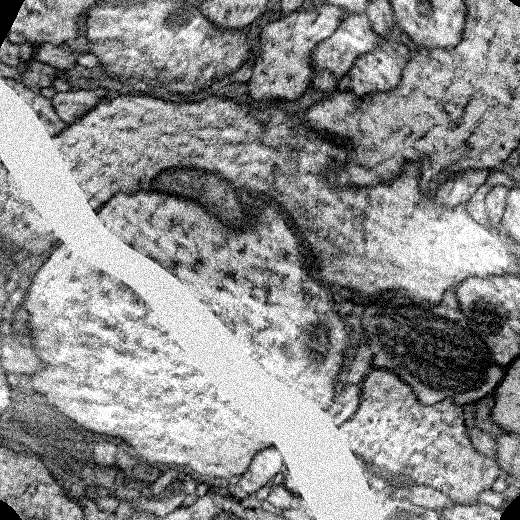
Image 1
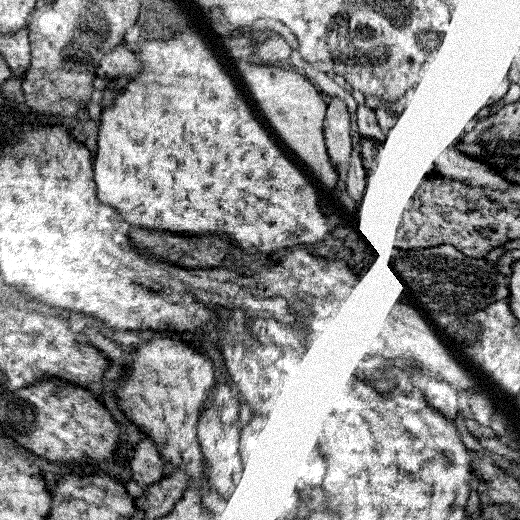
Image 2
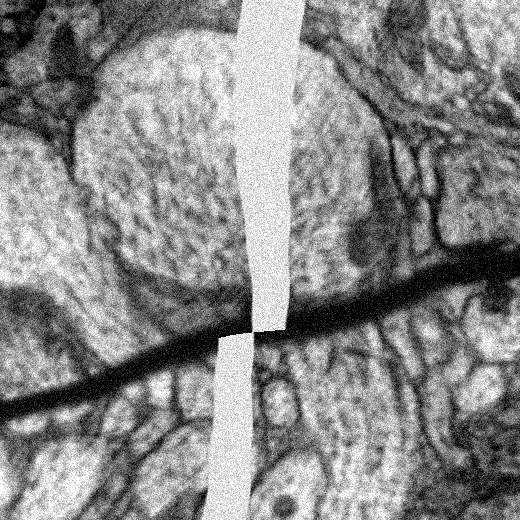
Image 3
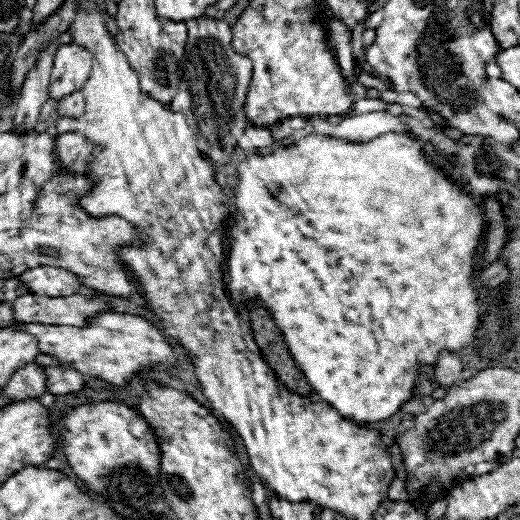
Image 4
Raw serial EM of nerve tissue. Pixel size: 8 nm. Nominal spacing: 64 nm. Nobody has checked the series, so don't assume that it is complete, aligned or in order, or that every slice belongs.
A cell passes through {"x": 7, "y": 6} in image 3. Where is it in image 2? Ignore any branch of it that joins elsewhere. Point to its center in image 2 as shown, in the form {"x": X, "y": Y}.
{"x": 11, "y": 1}

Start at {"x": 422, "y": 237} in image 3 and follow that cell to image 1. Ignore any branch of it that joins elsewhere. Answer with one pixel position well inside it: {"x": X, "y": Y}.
{"x": 360, "y": 366}

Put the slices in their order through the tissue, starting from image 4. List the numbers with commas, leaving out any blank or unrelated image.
4, 1, 2, 3

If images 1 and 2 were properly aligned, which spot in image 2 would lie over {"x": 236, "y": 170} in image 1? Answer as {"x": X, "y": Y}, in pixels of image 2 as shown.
{"x": 202, "y": 283}

